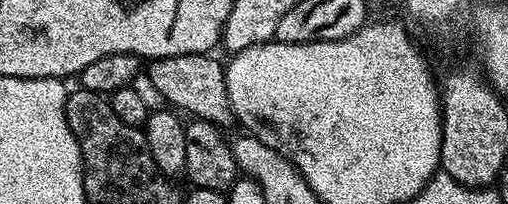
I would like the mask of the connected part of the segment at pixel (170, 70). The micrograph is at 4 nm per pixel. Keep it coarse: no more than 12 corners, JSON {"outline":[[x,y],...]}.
{"outline":[[214,55],[155,57],[151,87],[191,118],[235,124]]}

